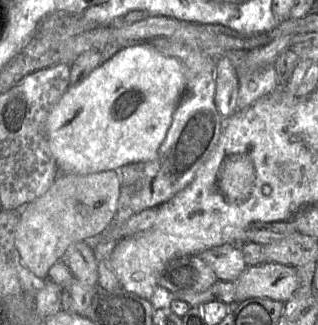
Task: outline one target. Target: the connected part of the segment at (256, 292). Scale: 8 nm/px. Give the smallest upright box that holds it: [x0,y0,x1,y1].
[234,262,300,302]

